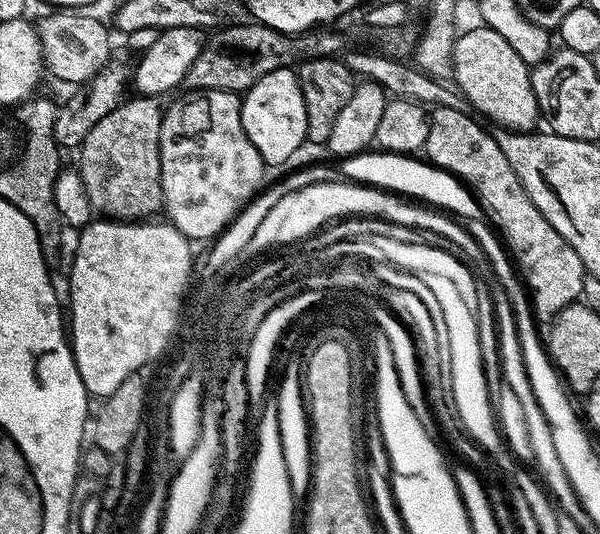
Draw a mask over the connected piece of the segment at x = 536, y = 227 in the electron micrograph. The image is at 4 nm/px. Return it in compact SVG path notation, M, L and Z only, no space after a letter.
M460 108L431 109L423 155L427 163L451 172L471 189L480 201L483 215L488 215L489 222L501 232L499 235L523 279L535 319L551 321L567 304L575 304L583 297L584 263L574 246L570 246L570 242L542 218L542 210L530 202L530 194L526 194L522 182L518 182L518 174L514 174L506 154L502 154L499 139L491 136L479 124L481 121L472 116Z

